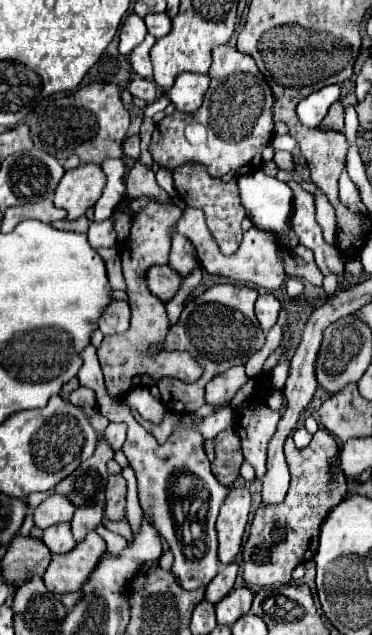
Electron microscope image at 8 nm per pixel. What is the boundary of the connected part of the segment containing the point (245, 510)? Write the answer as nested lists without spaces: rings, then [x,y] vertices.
[[[246,487],[230,489],[222,511],[216,521],[216,531],[218,531],[218,559],[220,563],[228,565],[234,561],[242,547],[242,535],[248,523],[248,513],[250,513],[250,493]]]

